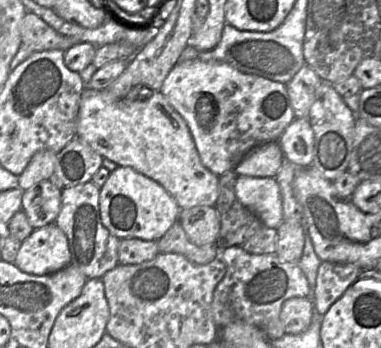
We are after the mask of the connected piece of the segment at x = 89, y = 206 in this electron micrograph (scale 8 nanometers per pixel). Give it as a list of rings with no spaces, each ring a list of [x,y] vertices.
[[[92,181],[71,187],[61,192],[61,209],[55,220],[57,226],[68,239],[71,264],[77,267],[88,279],[102,278],[118,264],[118,246],[120,239],[109,232],[102,224],[99,209],[98,188]]]

